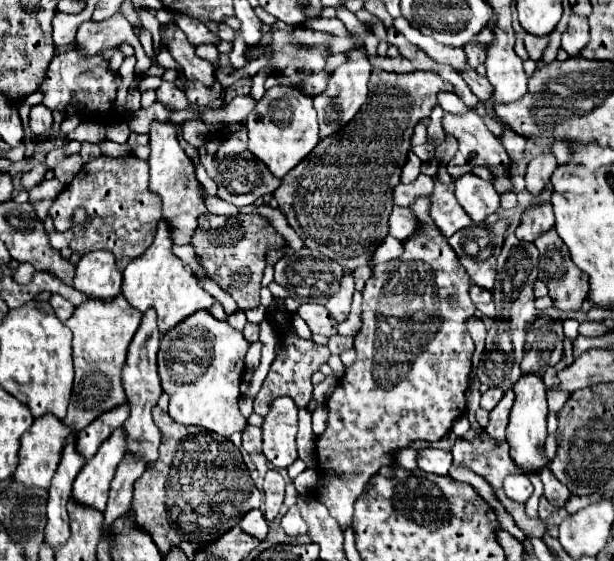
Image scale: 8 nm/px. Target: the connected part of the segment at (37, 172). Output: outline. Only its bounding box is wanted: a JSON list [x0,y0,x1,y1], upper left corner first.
[21,163,47,191]

